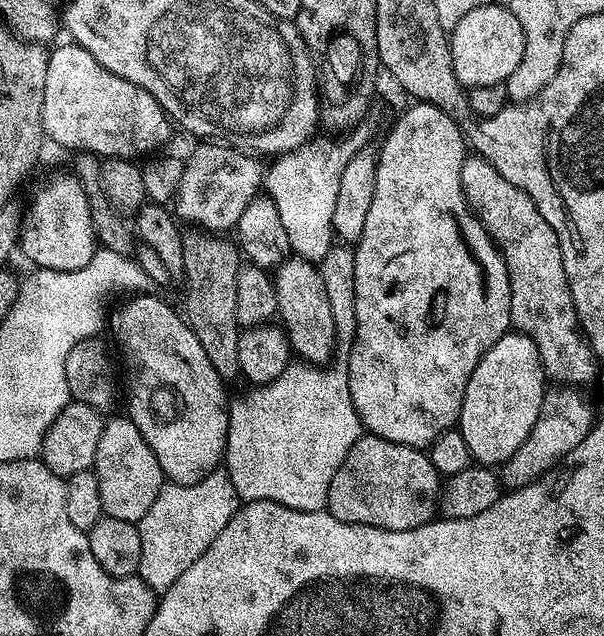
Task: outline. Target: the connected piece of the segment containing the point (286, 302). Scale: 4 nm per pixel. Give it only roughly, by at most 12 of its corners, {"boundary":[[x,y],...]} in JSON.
{"boundary":[[316,263],[274,271],[278,313],[300,359],[330,361],[333,308]]}

